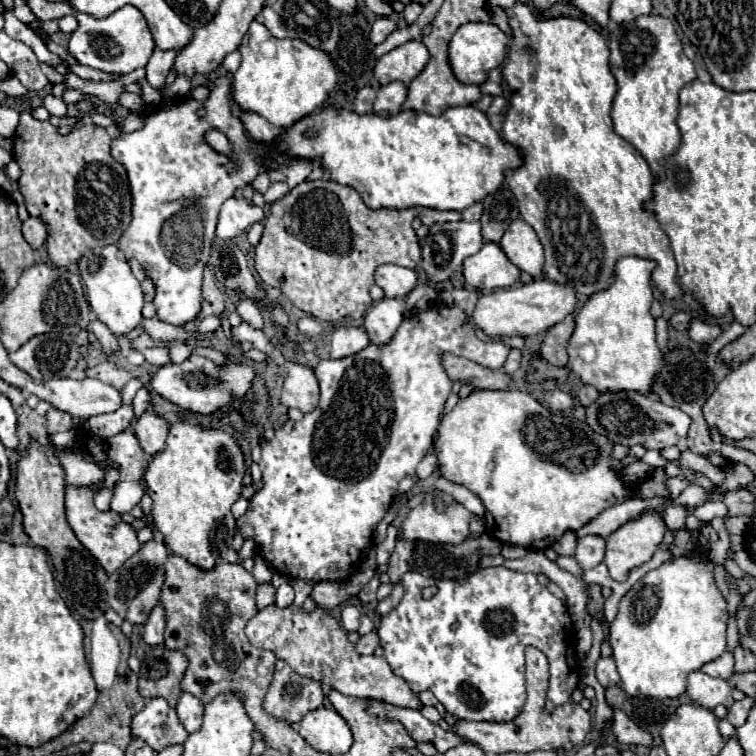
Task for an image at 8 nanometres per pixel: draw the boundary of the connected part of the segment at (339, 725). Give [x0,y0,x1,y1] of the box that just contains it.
[300,707,352,753]

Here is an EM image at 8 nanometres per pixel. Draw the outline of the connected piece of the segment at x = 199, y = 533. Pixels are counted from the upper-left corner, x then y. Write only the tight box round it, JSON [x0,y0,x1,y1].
[144,421,244,569]

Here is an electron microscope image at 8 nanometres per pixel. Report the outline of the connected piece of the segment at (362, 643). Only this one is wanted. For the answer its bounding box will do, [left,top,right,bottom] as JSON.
[356,631,378,655]

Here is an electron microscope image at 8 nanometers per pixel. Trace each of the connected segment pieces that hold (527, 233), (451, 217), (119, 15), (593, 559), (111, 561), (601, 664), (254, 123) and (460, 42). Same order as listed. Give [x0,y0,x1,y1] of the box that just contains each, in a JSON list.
[[500,219,544,279],[420,209,462,225],[68,5,154,73],[576,535,606,569],[66,481,140,571],[596,657,620,687],[240,111,282,143],[450,23,508,85]]

